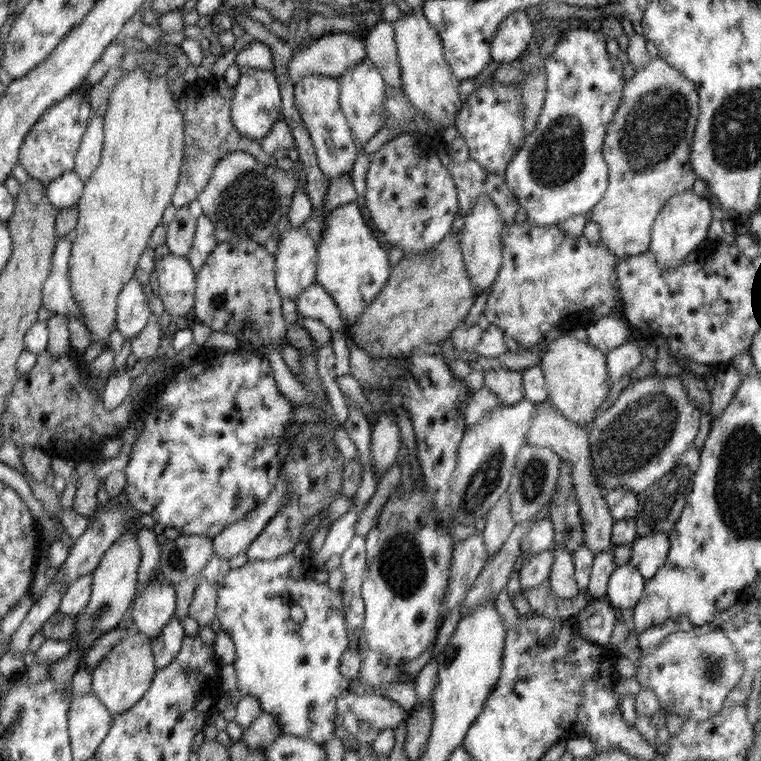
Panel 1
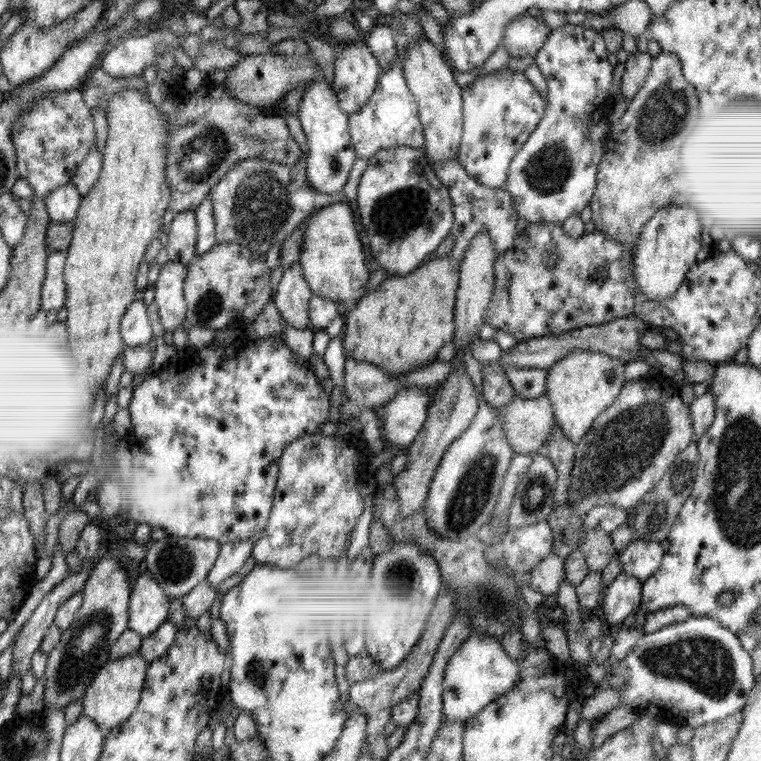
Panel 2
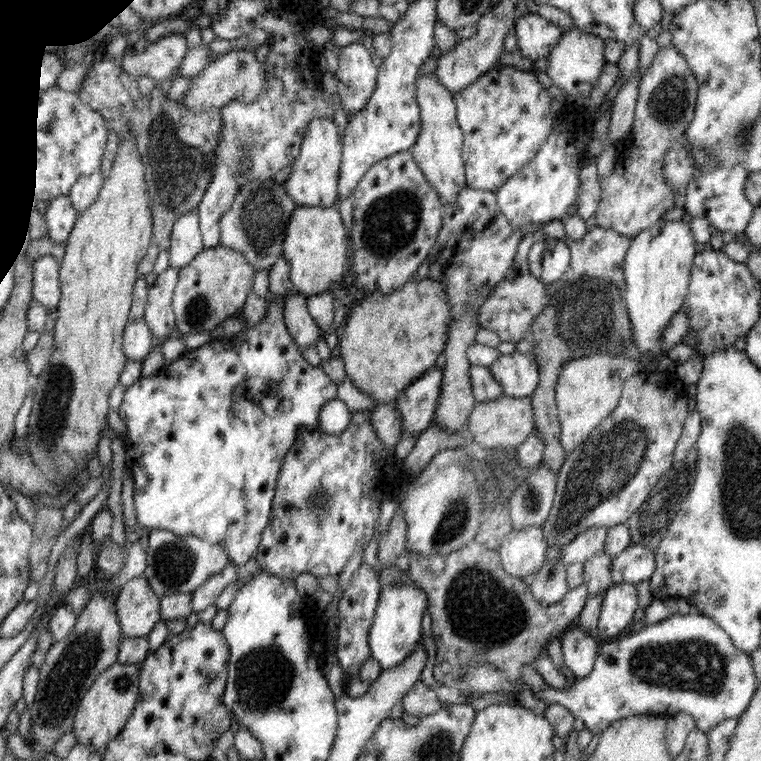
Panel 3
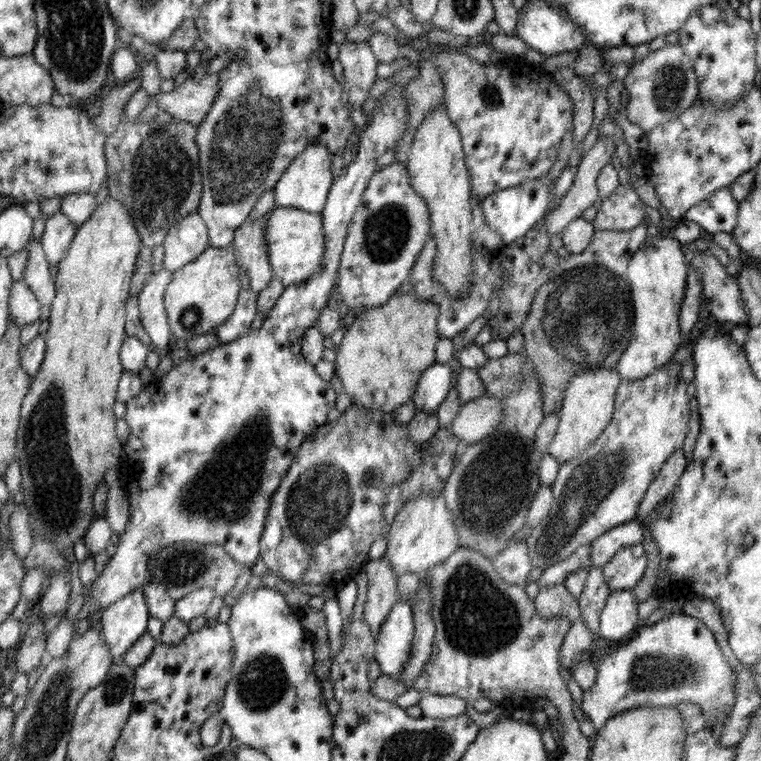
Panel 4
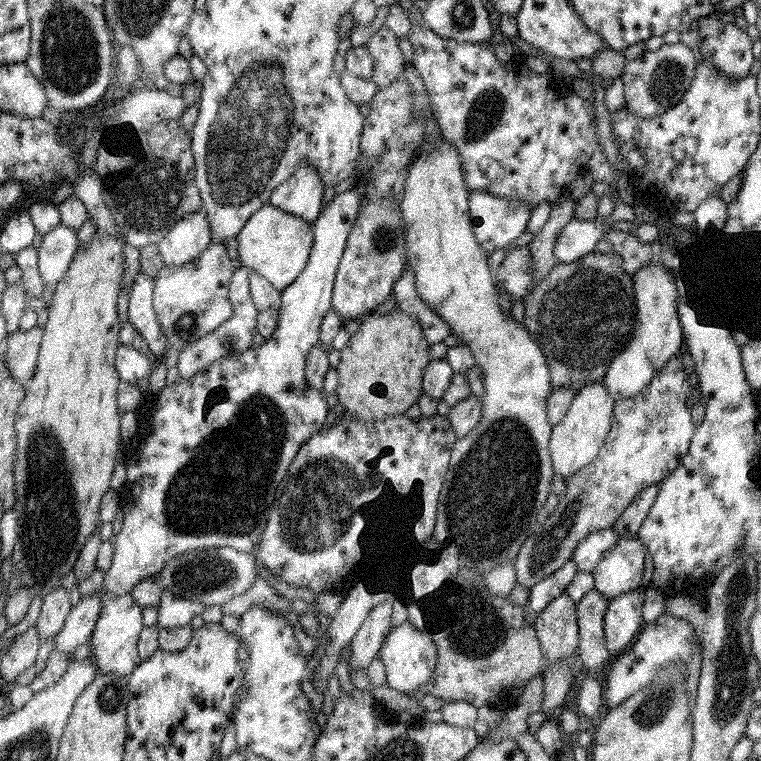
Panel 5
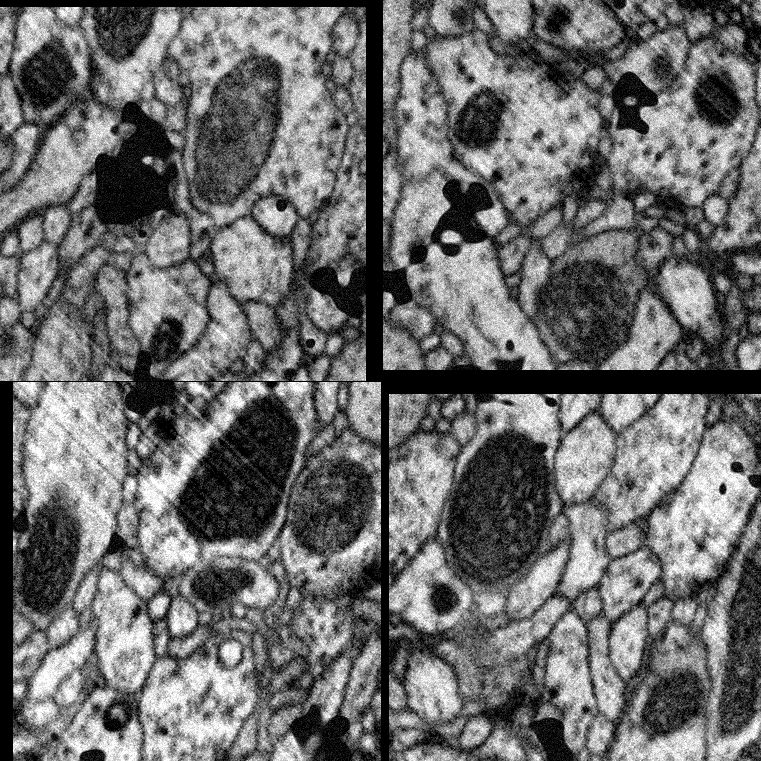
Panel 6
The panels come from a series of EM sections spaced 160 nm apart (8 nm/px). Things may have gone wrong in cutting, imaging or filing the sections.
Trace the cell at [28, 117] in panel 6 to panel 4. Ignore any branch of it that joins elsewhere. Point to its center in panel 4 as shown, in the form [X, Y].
[76, 36]

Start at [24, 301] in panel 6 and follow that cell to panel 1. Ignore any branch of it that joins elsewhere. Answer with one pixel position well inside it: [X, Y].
[66, 192]

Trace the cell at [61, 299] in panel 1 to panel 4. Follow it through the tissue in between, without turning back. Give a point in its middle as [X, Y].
[38, 275]

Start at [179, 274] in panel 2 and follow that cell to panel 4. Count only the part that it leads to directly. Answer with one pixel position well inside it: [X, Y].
[151, 301]

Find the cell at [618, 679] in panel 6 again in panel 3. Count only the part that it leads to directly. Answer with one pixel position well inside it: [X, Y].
[599, 571]

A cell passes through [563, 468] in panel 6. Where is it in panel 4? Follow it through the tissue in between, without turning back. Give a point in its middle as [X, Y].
[588, 408]

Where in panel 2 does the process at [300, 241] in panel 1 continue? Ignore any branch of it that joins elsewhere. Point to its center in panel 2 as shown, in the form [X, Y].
[293, 297]

